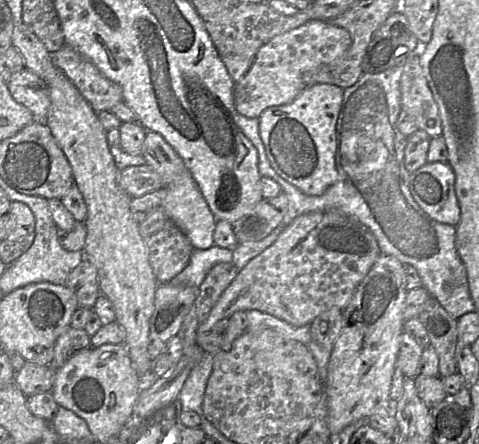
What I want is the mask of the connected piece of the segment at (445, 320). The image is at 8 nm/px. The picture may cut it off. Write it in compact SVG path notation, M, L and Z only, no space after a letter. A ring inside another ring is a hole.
M430 296L417 317L426 329L429 345L438 355L439 376L457 373L457 319L433 296Z

